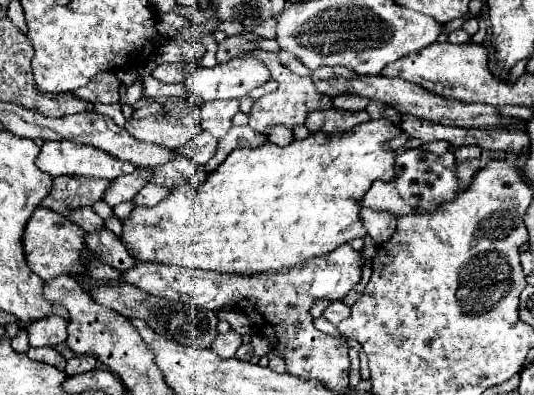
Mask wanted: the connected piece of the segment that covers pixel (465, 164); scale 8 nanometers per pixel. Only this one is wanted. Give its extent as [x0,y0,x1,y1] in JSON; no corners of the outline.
[455,146,505,186]

